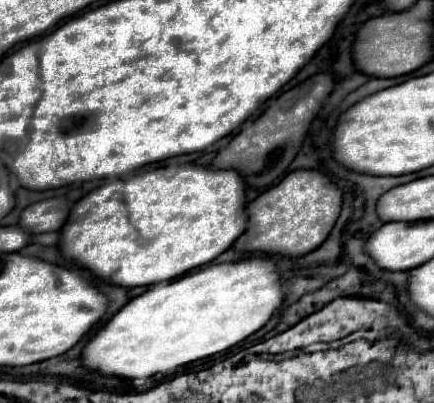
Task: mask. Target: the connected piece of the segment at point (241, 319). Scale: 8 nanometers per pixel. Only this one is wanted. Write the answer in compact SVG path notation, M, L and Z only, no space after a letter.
M252 257L252 259L242 259L242 261L236 261L236 263L220 263L220 265L208 265L204 267L202 271L196 271L196 273L188 273L180 279L174 279L166 285L156 285L152 289L148 289L146 293L134 297L132 301L128 301L102 329L96 331L96 335L88 341L88 345L84 347L82 351L82 363L86 369L92 369L92 371L98 371L100 375L112 375L112 377L124 377L124 379L148 379L156 373L164 373L164 371L170 371L170 369L176 369L180 365L186 365L186 363L192 363L192 361L198 361L198 359L204 359L204 357L210 357L210 355L216 355L220 351L226 351L228 347L244 341L248 335L252 335L254 331L258 331L260 327L266 325L266 321L274 315L274 311L282 305L282 299L284 299L284 281L280 279L280 275L276 275L276 265L270 257Z

